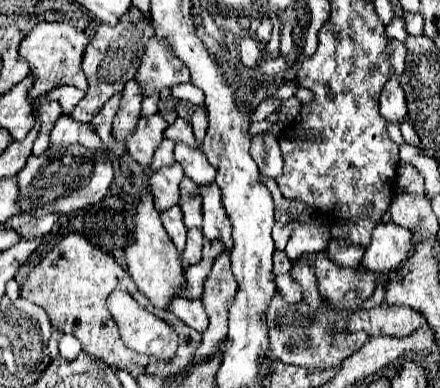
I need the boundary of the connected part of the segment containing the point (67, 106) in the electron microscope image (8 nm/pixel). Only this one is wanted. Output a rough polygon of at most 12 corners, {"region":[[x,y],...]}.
{"region":[[63,85],[36,99],[37,110],[45,100],[59,101],[67,115],[73,113],[85,93]]}

